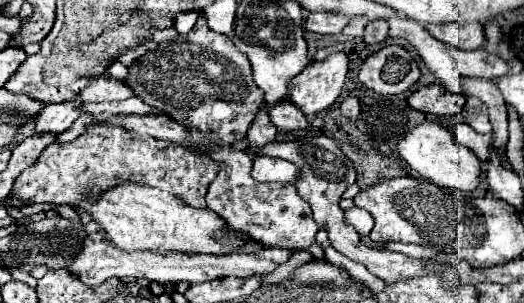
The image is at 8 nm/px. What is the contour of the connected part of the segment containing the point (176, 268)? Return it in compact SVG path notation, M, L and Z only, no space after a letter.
M94 232L90 234L84 244L82 250L78 252L76 260L72 260L68 264L68 270L78 274L82 278L84 284L96 286L102 284L108 278L146 278L150 282L160 282L160 284L168 284L168 282L208 282L208 280L216 280L216 278L226 278L226 276L252 276L252 274L270 274L276 268L276 264L268 262L268 260L260 260L252 254L222 254L222 256L214 256L214 254L152 254L150 250L134 250L134 252L124 252L116 246L112 246L102 232Z

